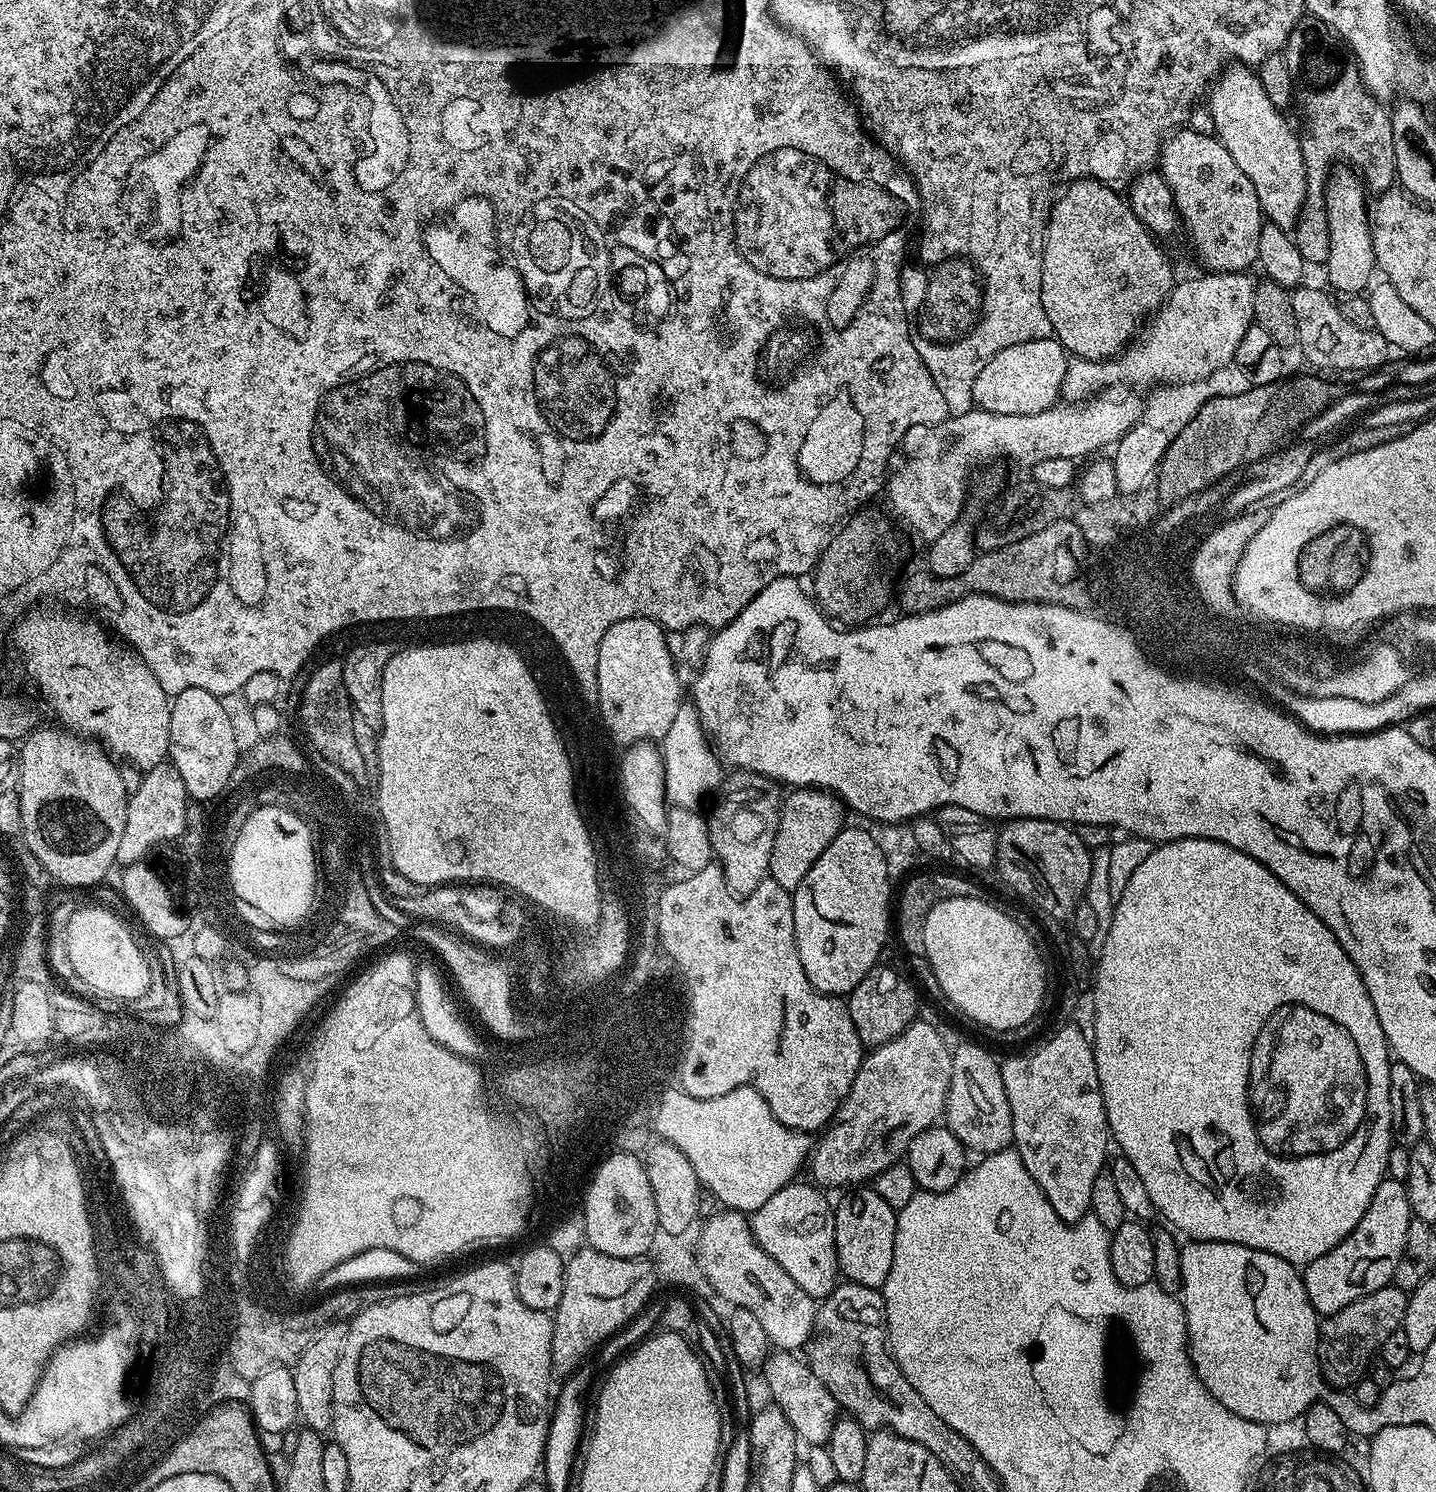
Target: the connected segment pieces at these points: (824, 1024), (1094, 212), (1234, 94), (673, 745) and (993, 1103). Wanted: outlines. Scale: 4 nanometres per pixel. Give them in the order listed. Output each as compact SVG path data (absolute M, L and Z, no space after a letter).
M766 878L736 906L720 906L720 922L704 922L704 938L698 940L698 948L700 968L706 972L683 973L692 1004L684 1081L679 1087L694 1098L718 1098L718 1094L749 1084L766 1098L778 1122L799 1132L819 1133L854 1086L866 1045L860 1041L847 1003L819 992L802 970L794 938L792 892Z
M1094 179L1073 180L1067 185L1064 193L1055 197L1054 203L1048 214L1048 224L1044 227L1044 253L1042 254L1042 306L1046 310L1046 316L1050 318L1052 333L1059 340L1065 352L1082 360L1106 360L1115 357L1125 347L1126 341L1141 327L1145 318L1163 304L1165 298L1172 293L1174 279L1172 280L1172 264L1168 256L1159 248L1157 237L1153 236L1144 223L1136 217L1131 203L1124 200L1115 192L1115 187Z
M1228 66L1220 85L1208 100L1208 112L1212 115L1214 135L1226 146L1230 158L1238 162L1238 170L1246 174L1258 194L1261 213L1267 223L1292 230L1305 207L1304 199L1310 195L1306 166L1302 162L1300 136L1292 133L1281 109L1270 102L1266 86L1259 75L1248 66Z
M681 703L674 717L674 726L664 735L662 741L664 757L664 790L667 799L677 808L701 807L708 795L715 793L722 783L720 768L722 761L716 755L709 739L700 725L700 716L691 703Z
M960 1044L951 1049L952 1070L948 1074L948 1097L944 1103L943 1119L946 1127L962 1141L965 1149L972 1148L979 1154L1001 1152L1012 1144L1014 1122L1010 1114L1010 1102L1006 1098L1006 1086L1000 1073L1001 1061L995 1060L980 1044Z

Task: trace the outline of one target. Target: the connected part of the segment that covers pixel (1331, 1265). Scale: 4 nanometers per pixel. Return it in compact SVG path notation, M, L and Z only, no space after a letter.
M1384 1179L1374 1190L1362 1222L1334 1250L1314 1258L1314 1262L1303 1265L1302 1275L1306 1294L1321 1317L1341 1312L1350 1302L1374 1294L1374 1290L1389 1287L1393 1283L1398 1262L1402 1262L1402 1250L1406 1246L1406 1230L1410 1230L1413 1219L1408 1191L1402 1180Z

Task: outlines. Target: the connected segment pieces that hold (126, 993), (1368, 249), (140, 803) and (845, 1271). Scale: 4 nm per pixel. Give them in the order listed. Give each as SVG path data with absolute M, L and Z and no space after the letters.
M96 904L89 908L74 908L73 916L68 920L67 952L73 963L75 979L93 988L100 996L135 1002L150 989L153 965L136 945L131 930L108 908L99 908Z
M1348 166L1337 167L1329 175L1322 192L1322 207L1326 210L1326 222L1330 230L1330 254L1326 271L1329 282L1338 291L1344 292L1340 294L1363 293L1373 283L1372 272L1377 271L1372 241L1370 200L1368 202L1364 197L1364 192L1366 193L1366 188L1361 177Z
M165 762L147 769L142 786L138 786L138 790L131 792L128 798L126 830L122 830L122 842L118 842L116 864L127 866L141 863L147 857L144 855L156 848L155 840L179 833L180 827L187 820L188 808L186 782L182 782L182 774L178 774L172 763Z
M860 1186L835 1205L836 1250L839 1271L845 1281L883 1289L894 1262L897 1209L876 1193L875 1187Z

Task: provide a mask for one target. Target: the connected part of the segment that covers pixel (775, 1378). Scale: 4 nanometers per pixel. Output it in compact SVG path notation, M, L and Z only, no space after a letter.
M776 1350L769 1355L768 1363L762 1369L762 1377L768 1383L771 1403L786 1414L790 1426L805 1445L827 1445L838 1419L838 1405L834 1394L814 1374L809 1365L792 1350Z

